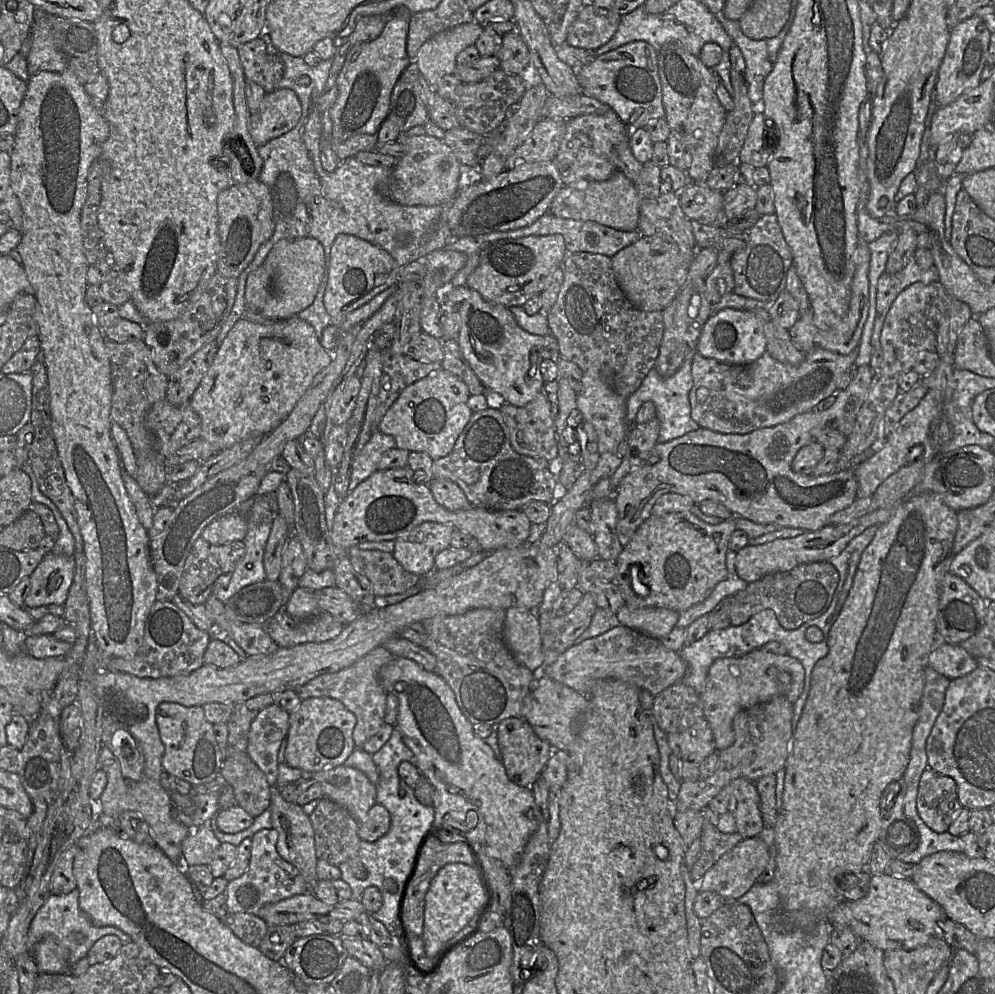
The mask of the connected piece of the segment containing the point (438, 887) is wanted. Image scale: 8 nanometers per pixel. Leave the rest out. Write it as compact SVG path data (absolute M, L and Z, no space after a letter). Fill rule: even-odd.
M462 863L443 866L432 879L425 896L423 951L428 966L434 966L445 946L460 934L485 901L477 871Z

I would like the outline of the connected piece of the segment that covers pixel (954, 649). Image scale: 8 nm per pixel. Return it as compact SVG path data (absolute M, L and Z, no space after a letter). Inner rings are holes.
M939 642L928 655L927 666L951 681L968 675L979 665L960 645Z

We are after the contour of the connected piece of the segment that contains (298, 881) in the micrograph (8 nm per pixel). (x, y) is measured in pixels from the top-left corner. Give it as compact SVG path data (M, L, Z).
M262 829L252 837L249 867L243 875L230 881L225 891L228 913L250 913L258 916L259 910L267 904L277 903L295 895L310 892L310 887L299 870L284 860L276 849L277 831Z

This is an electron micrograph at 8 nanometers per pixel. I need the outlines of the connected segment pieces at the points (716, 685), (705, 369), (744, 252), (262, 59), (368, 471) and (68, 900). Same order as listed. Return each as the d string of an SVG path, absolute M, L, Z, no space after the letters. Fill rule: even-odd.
M758 648L740 657L719 658L708 670L704 690L700 693L703 704L704 718L713 732L717 752L730 747L734 743L735 734L733 720L744 709L768 702L777 696L785 696L792 704L804 689L805 671L801 662L787 655L777 655ZM774 666L790 675L791 683L786 692L780 691L777 681L767 673Z
M858 346L847 355L815 349L805 354L799 365L793 366L764 352L751 363L731 365L705 358L696 352L691 365L691 417L699 427L722 434L748 434L760 428L783 424L833 395L837 391L839 377L853 365L857 355Z
M766 214L759 217L756 223L745 233L746 245L735 251L730 257L733 270L733 293L759 300L774 303L785 289L786 276L793 263L793 257L787 245L775 214Z
M261 37L241 45L238 51L247 80L260 85L266 93L278 89L284 74L284 64L278 55L268 52Z
M374 431L369 441L356 455L351 468L348 492L377 471L377 466L384 453L397 448L396 440L391 435Z
M75 888L66 894L51 894L37 911L31 921L28 932L28 948L32 953L34 947L44 937L55 938L66 950L69 965L76 964L81 958L88 955L92 946L102 937L117 936L123 944L133 942L131 937L114 926L98 927L92 924L90 918L79 907L79 890Z

